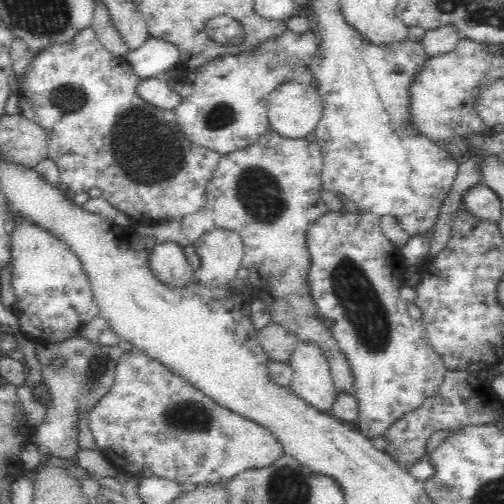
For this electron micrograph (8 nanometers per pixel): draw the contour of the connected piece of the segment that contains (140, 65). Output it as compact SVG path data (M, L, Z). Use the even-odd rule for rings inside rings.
M150 36L140 48L129 50L124 57L131 63L141 80L164 78L168 70L177 66L178 49L170 43Z

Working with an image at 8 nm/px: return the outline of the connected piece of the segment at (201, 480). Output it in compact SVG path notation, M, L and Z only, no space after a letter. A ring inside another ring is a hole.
M134 347L120 356L114 386L101 398L89 419L99 451L119 470L125 468L140 480L163 477L188 487L221 485L248 468L270 464L283 452L267 428L218 404L199 388Z

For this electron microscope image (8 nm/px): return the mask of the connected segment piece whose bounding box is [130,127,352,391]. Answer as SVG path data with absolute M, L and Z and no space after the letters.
M266 128L252 144L221 155L204 188L202 205L194 213L173 219L168 226L135 220L130 226L157 241L180 240L185 246L212 228L236 230L245 248L241 267L250 273L247 278L255 288L255 302L266 306L272 323L282 326L299 342L322 351L337 390L352 391L350 367L334 339L331 323L321 316L309 283L313 264L308 243L310 228L329 214L322 198L321 154L311 137L289 139Z

